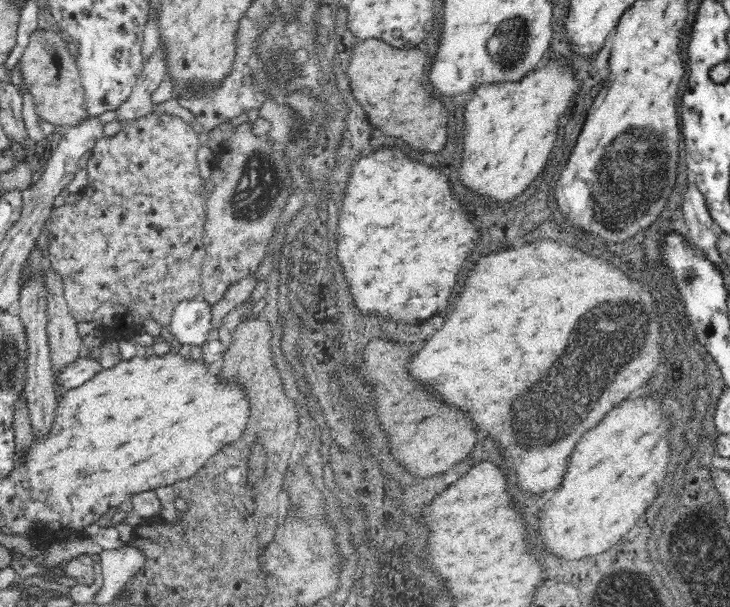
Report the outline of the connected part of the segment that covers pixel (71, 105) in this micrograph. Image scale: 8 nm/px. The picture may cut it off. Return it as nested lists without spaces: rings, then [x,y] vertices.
[[[35,31],[21,56],[20,67],[23,80],[35,98],[39,117],[55,126],[70,127],[86,120],[89,108],[79,66],[66,45],[67,38],[61,31]]]

